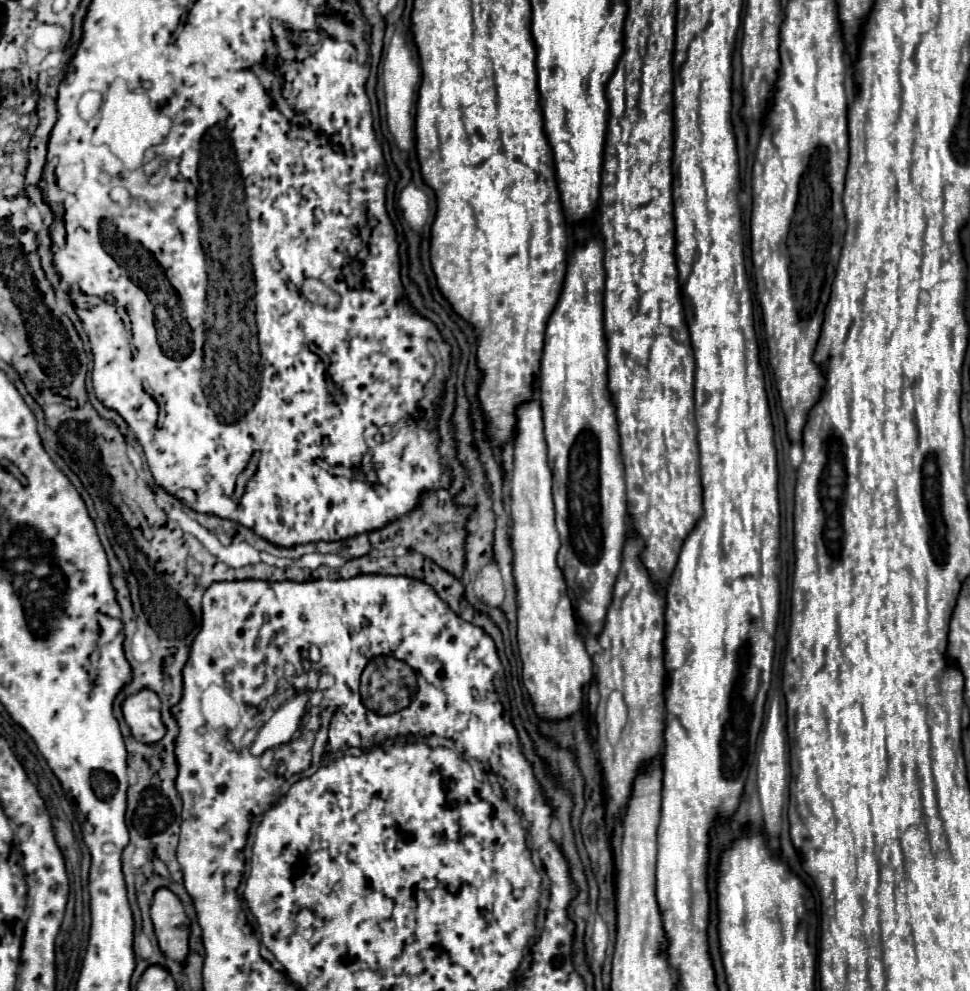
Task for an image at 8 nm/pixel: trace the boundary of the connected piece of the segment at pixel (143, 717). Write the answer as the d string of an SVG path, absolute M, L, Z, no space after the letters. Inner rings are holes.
M141 690L123 702L123 714L133 738L143 744L159 742L167 728L161 720L161 702L153 690Z

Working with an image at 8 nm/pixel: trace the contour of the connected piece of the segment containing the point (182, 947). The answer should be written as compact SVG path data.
M163 888L155 892L151 920L161 952L167 958L183 964L189 954L189 918L183 912L181 900L171 890Z

